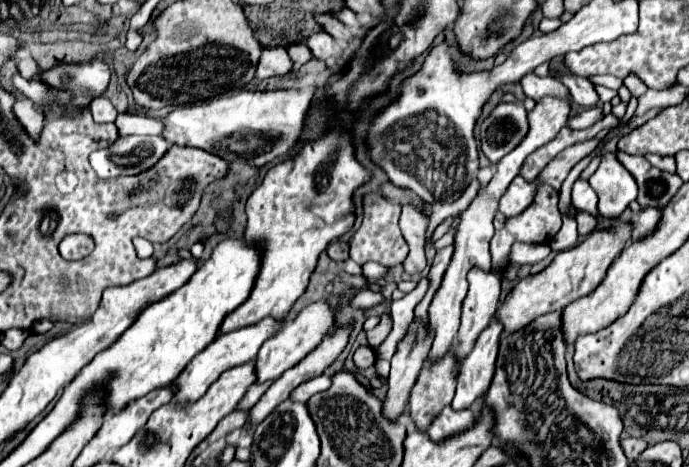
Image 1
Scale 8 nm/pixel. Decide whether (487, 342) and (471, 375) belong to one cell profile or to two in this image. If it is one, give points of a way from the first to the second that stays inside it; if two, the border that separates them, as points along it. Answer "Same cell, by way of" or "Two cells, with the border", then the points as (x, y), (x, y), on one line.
Same cell, by way of (481, 360)

